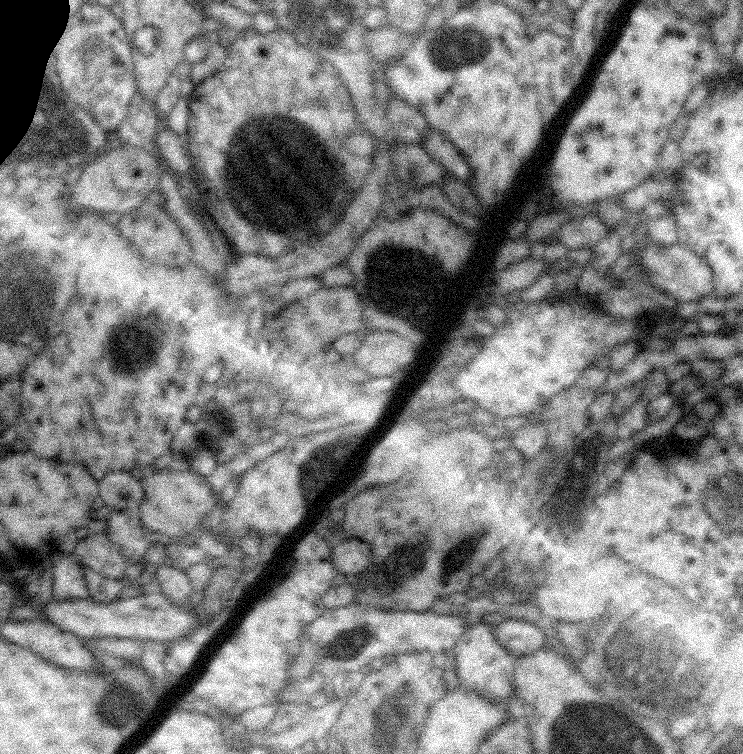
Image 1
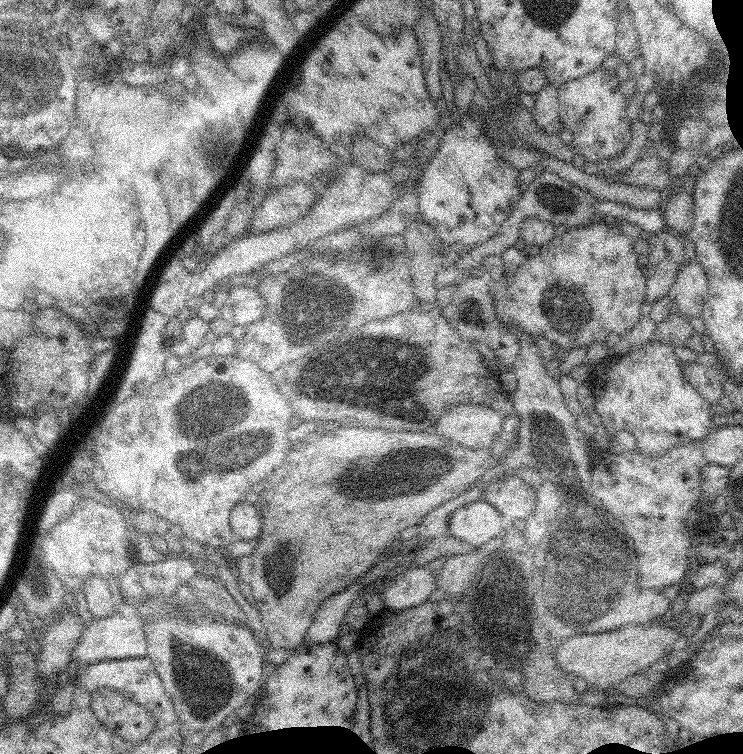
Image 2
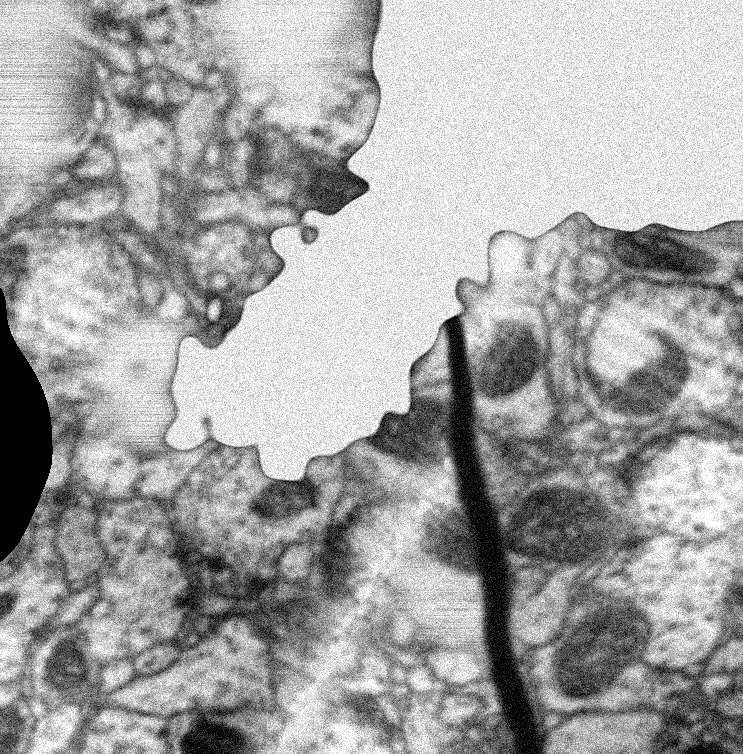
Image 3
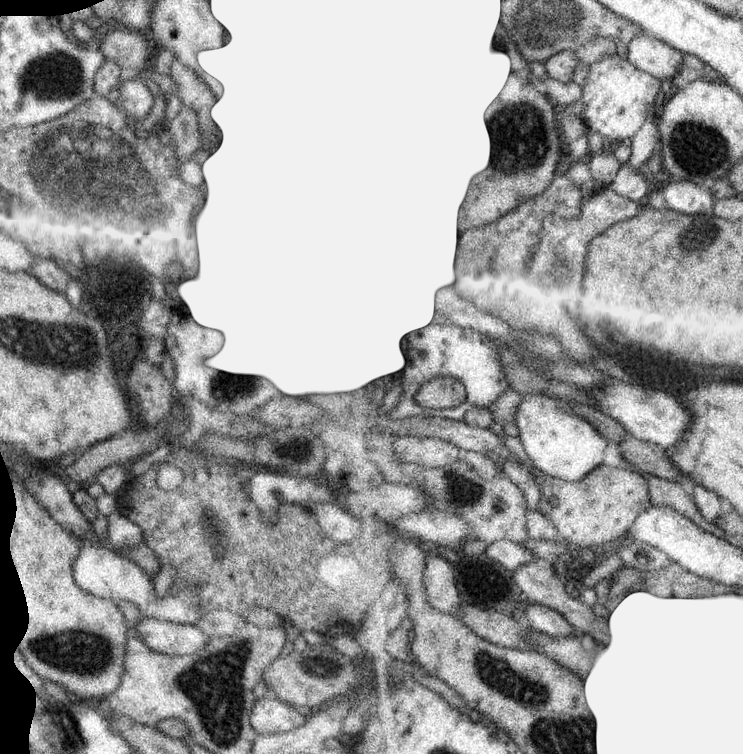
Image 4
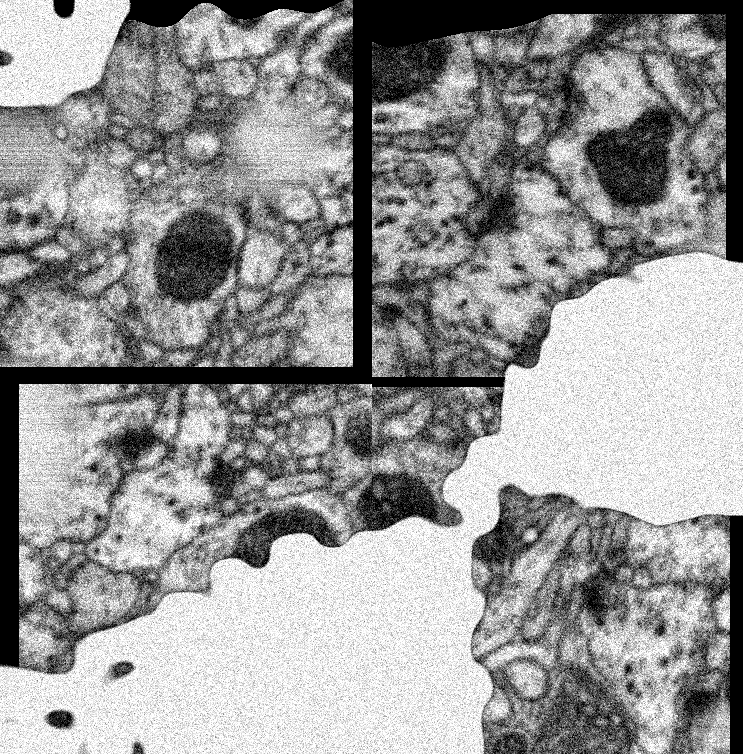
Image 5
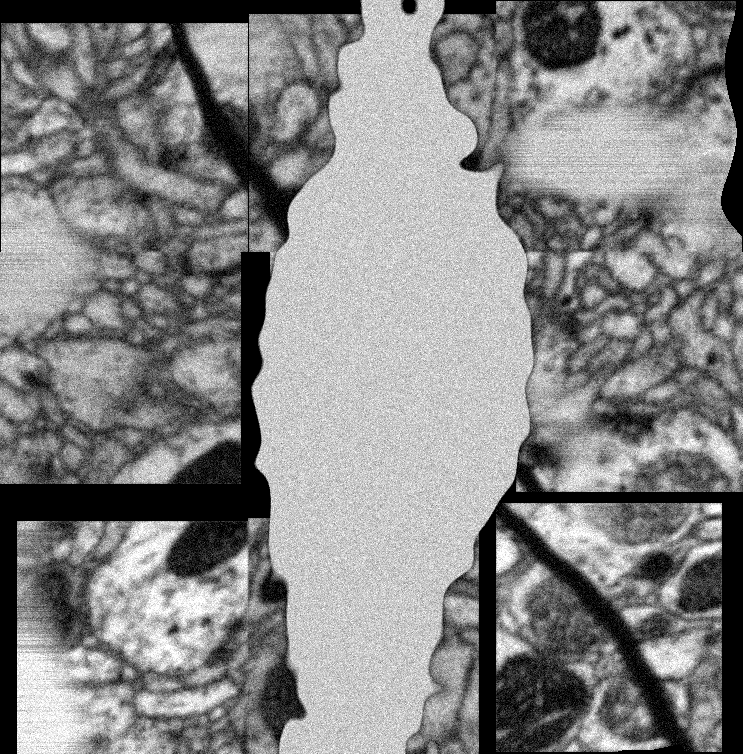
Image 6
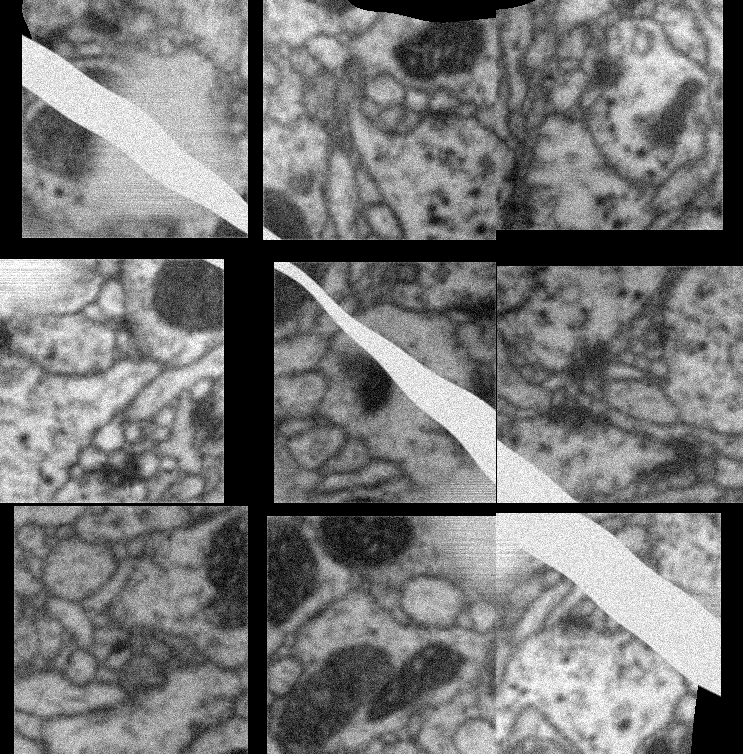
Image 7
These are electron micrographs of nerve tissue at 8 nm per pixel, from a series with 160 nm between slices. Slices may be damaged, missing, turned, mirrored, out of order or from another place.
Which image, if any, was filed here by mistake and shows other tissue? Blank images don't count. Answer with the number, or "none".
4

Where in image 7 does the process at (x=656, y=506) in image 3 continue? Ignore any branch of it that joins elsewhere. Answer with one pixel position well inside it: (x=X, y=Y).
(x=689, y=548)

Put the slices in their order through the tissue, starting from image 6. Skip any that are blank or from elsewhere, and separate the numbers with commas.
6, 1, 7, 5, 2, 3

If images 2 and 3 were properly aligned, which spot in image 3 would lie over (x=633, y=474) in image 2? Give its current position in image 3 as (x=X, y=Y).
(x=677, y=544)

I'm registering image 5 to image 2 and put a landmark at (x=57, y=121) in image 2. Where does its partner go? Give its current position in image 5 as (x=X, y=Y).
(x=46, y=209)

